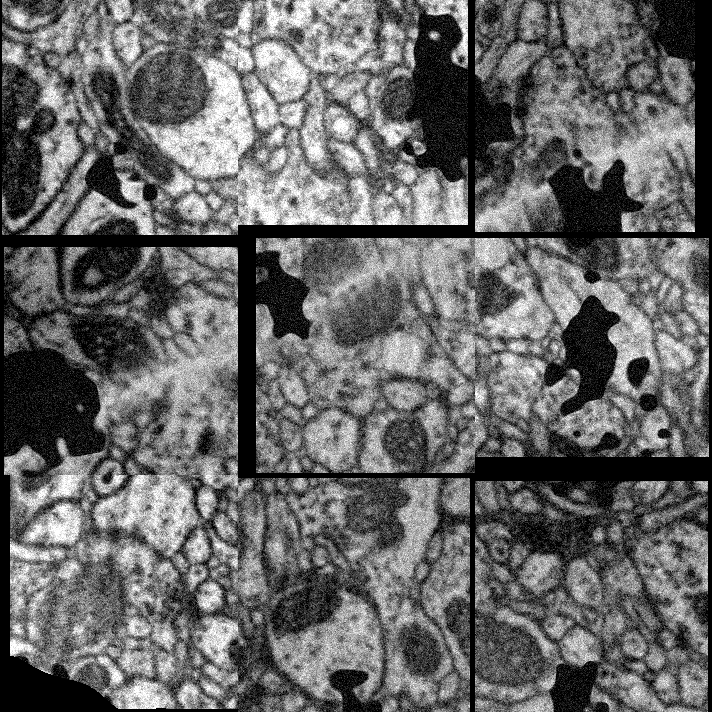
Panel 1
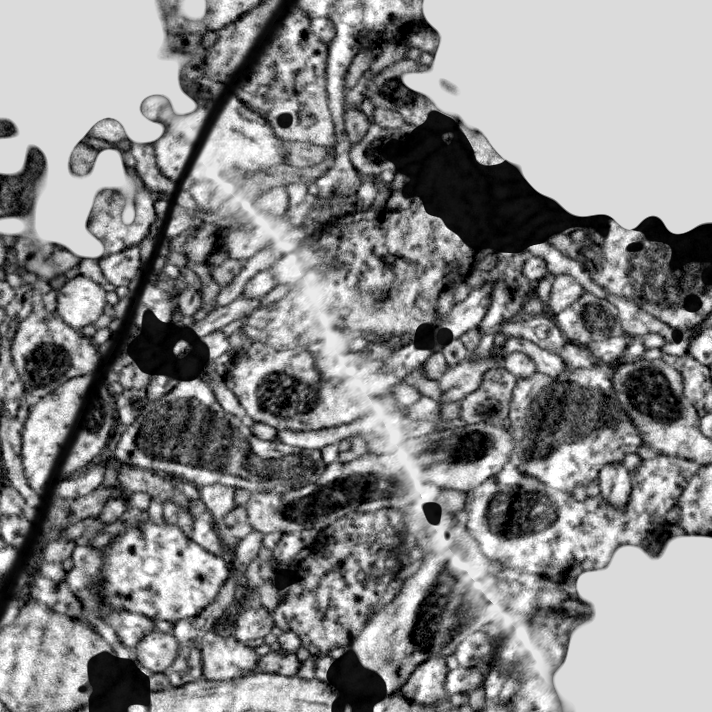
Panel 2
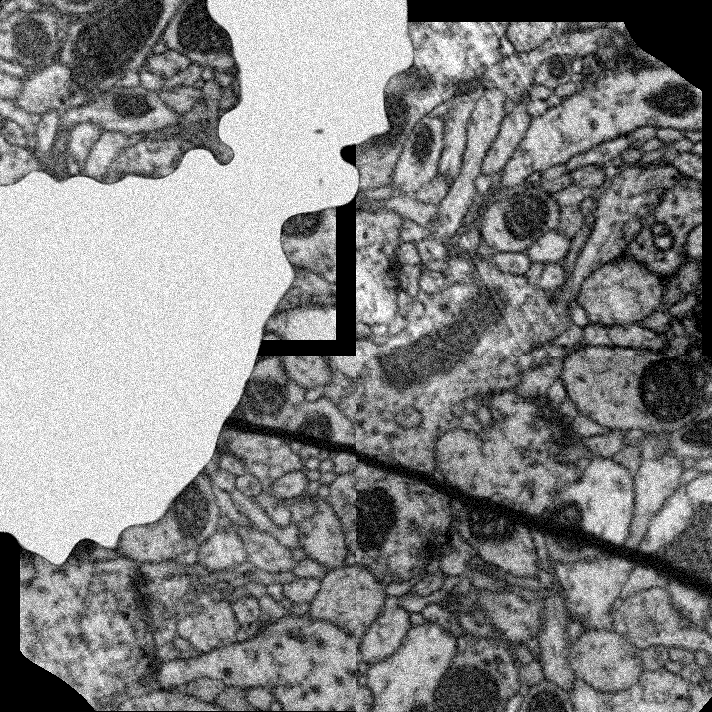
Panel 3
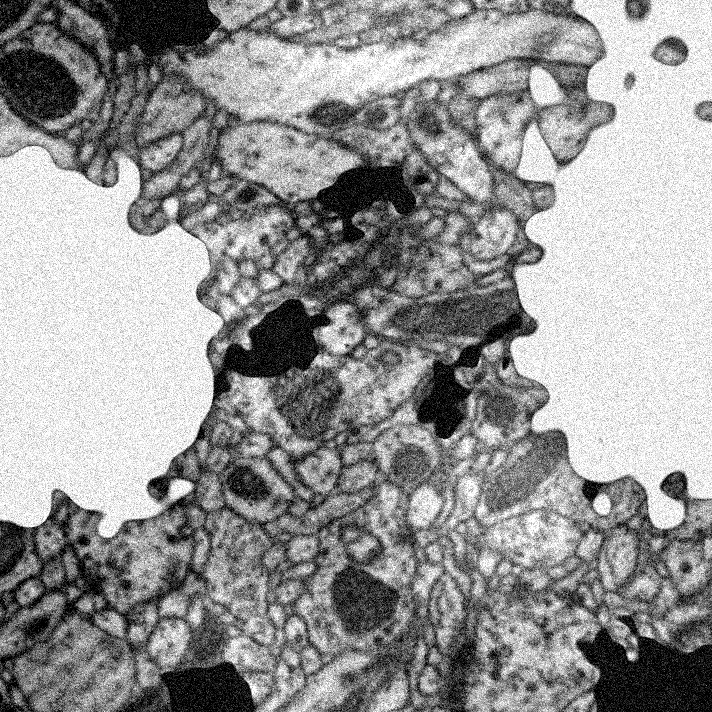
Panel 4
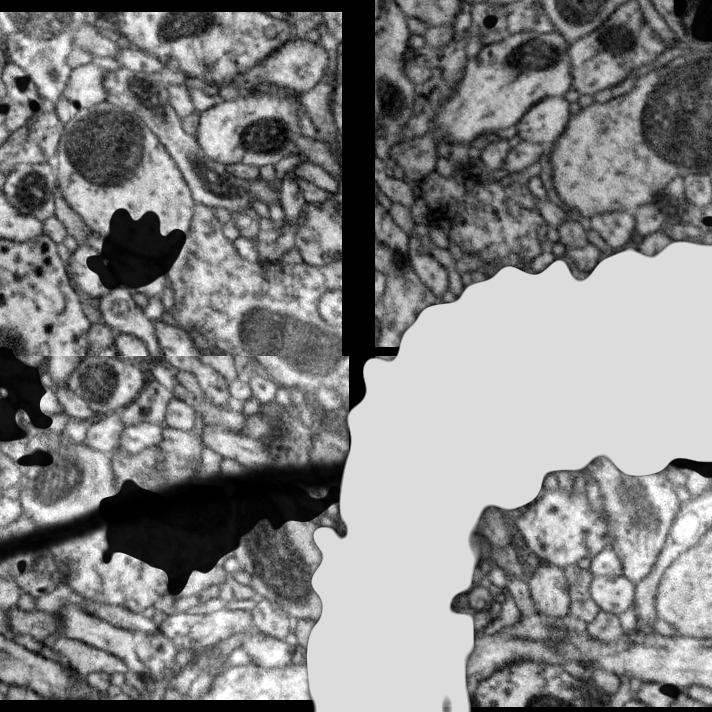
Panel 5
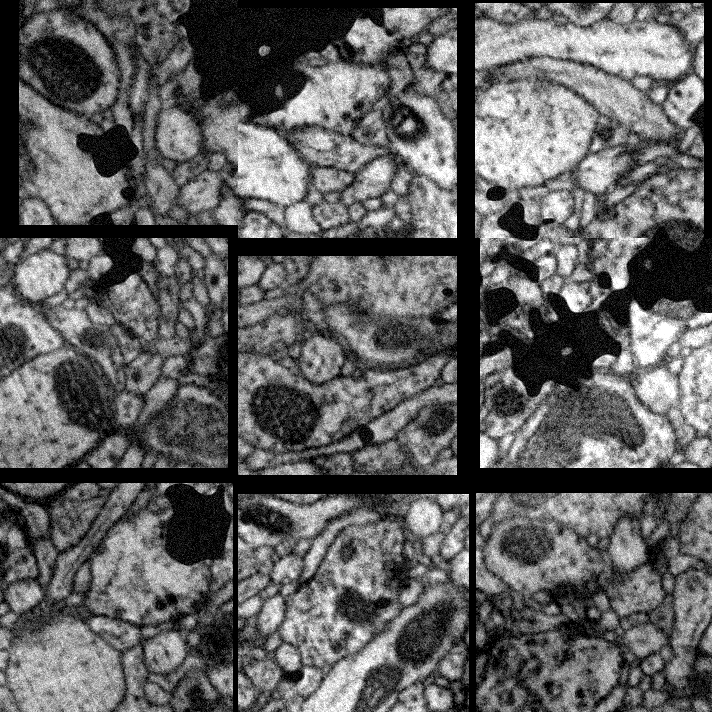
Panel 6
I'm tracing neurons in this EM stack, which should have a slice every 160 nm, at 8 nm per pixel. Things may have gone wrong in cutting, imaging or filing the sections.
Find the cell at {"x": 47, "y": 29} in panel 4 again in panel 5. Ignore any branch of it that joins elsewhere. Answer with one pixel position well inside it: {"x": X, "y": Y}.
{"x": 602, "y": 59}

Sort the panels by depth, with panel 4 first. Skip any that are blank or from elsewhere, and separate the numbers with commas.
4, 6, 2, 5, 1, 3

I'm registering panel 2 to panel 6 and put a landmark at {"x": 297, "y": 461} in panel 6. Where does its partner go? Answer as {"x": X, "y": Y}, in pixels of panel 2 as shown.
{"x": 305, "y": 442}

